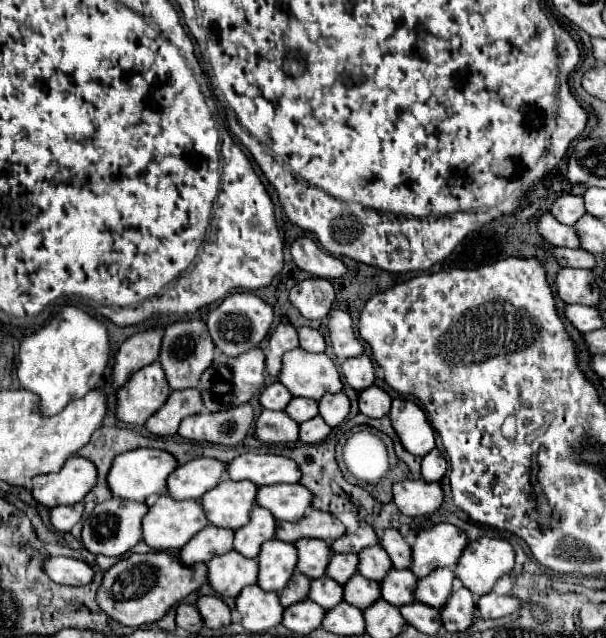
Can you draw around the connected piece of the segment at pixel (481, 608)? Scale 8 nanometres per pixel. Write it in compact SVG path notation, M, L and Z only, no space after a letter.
M491 591L477 601L477 611L485 619L499 619L519 611L521 605L523 601L515 595L497 595L495 591Z

